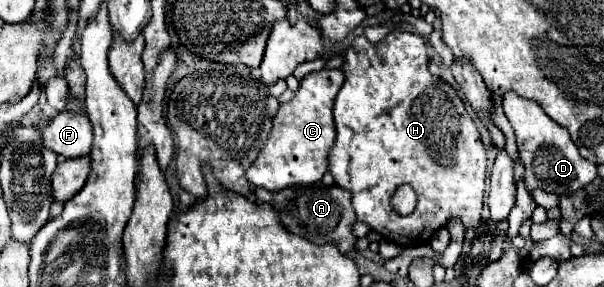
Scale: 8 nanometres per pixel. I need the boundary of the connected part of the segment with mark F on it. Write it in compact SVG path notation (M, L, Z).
M59 112L43 128L43 146L65 158L87 156L93 142L93 126L85 114Z

